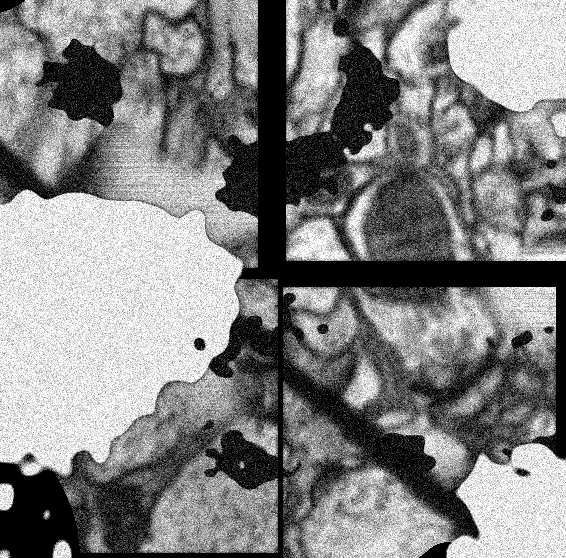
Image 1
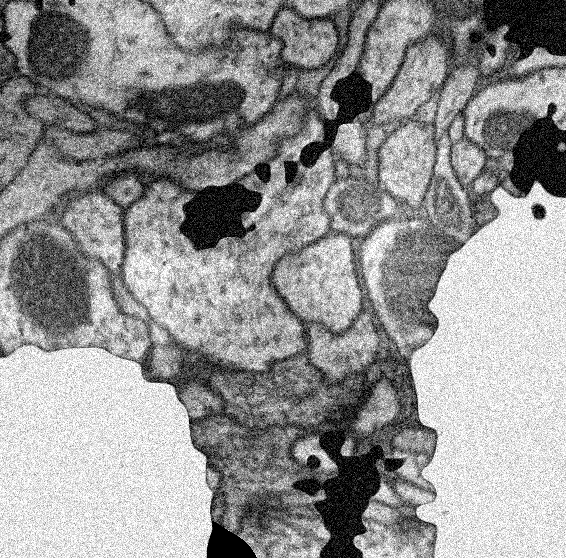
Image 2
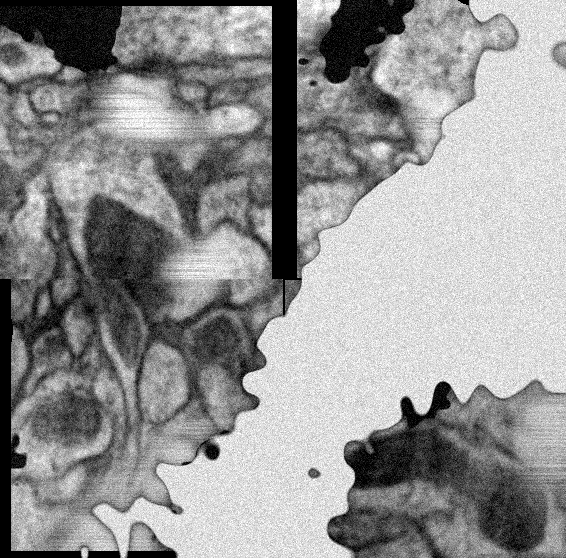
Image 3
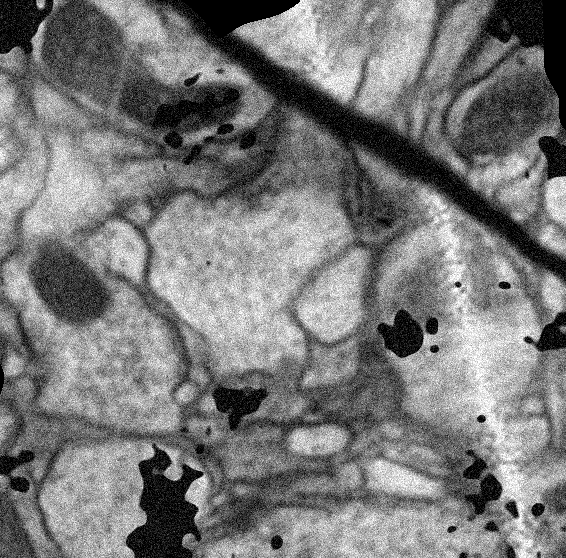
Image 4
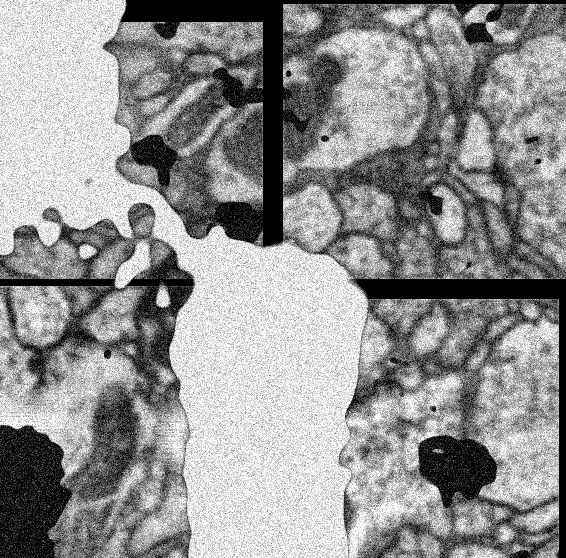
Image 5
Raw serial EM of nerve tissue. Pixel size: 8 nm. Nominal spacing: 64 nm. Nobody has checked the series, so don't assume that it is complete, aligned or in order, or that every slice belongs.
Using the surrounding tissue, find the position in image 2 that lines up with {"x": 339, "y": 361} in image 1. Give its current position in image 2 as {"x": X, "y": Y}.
{"x": 355, "y": 379}

